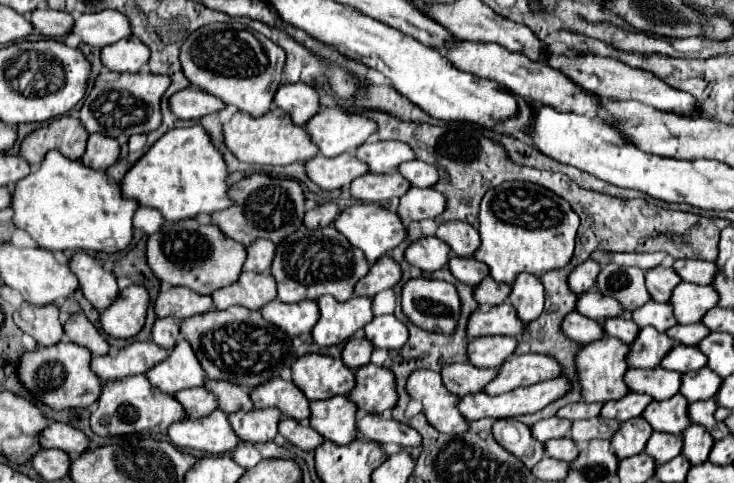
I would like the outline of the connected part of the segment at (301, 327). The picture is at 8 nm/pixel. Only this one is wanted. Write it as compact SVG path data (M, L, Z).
M275 298L259 312L265 320L271 320L271 324L283 328L283 332L287 332L289 336L311 332L311 328L319 320L319 308L313 300L301 300L299 304L283 304Z

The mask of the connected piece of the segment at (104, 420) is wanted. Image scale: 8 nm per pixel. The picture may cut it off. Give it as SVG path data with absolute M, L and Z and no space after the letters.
M129 376L127 380L107 380L101 388L99 400L91 410L91 430L97 436L121 436L121 434L161 434L169 424L185 416L183 406L165 392L147 384L145 376Z

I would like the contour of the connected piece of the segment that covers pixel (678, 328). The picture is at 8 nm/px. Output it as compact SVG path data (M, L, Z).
M675 324L667 330L667 336L671 336L677 344L685 346L697 346L705 336L709 334L709 328L703 328L703 324Z

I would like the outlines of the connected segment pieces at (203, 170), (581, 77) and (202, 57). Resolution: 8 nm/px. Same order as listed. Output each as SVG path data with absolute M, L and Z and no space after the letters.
M199 126L173 128L163 134L123 176L123 196L141 206L157 208L165 220L185 220L199 212L213 214L231 206L227 198L227 166L211 144L209 134Z
M551 54L547 56L549 64L553 68L559 68L565 76L569 76L571 80L575 80L579 86L583 86L587 92L593 92L597 96L609 98L609 100L639 100L641 104L651 104L657 110L665 110L665 112L675 112L681 116L699 116L699 108L695 104L695 98L689 92L671 88L667 82L659 80L657 76L653 76L647 70L639 70L639 68L631 68L615 58L601 58L601 56L579 56L579 58L567 58L567 56L557 56Z
M217 22L191 32L181 46L179 60L191 86L221 98L227 106L235 106L241 112L263 116L269 110L279 84L285 52L247 24Z

